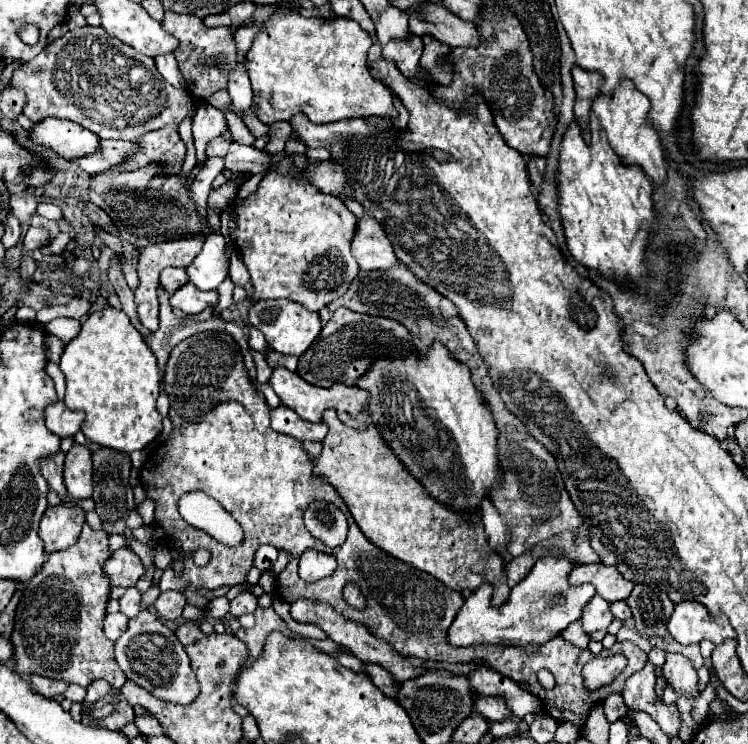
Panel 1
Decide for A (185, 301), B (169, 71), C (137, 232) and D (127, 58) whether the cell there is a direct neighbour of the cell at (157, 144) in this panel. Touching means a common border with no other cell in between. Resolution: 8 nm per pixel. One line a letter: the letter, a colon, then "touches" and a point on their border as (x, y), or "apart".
A: apart
B: apart
C: touches (159, 170)
D: touches (154, 130)

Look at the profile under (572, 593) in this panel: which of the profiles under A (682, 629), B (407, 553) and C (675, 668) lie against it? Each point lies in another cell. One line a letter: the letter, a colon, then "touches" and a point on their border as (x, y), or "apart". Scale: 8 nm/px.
A: apart
B: touches (491, 594)
C: apart

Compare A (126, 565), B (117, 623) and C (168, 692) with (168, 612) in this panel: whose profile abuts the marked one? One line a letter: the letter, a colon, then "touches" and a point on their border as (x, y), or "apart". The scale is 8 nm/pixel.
A: apart
B: apart
C: touches (161, 618)

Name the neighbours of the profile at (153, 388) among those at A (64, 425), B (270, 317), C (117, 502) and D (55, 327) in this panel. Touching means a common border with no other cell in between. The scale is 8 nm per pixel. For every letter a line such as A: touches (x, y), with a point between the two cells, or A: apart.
A: touches (76, 409)
B: apart
C: touches (116, 449)
D: touches (75, 335)

